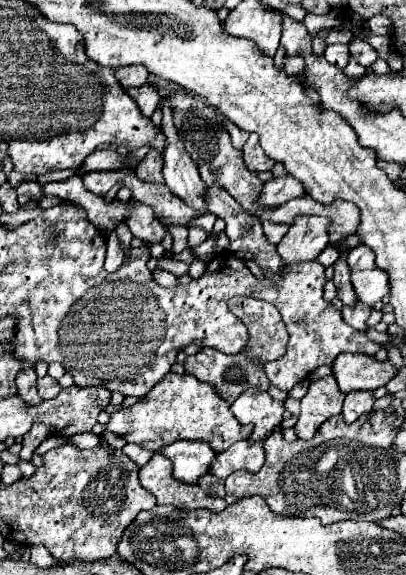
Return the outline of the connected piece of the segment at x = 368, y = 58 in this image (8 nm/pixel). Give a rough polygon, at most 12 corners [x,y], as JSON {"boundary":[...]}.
{"boundary":[[366,40],[348,44],[350,56],[368,68],[378,58]]}

